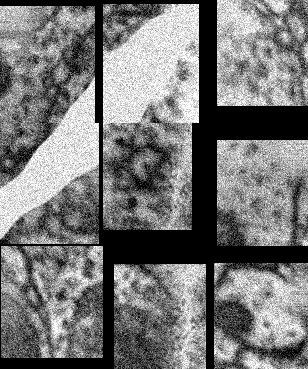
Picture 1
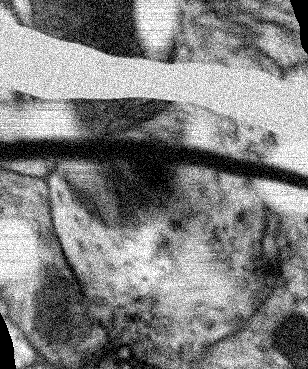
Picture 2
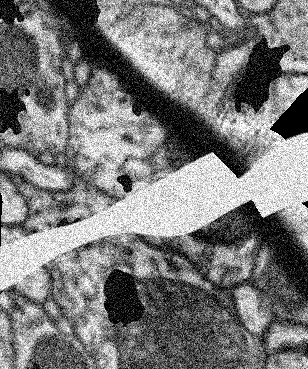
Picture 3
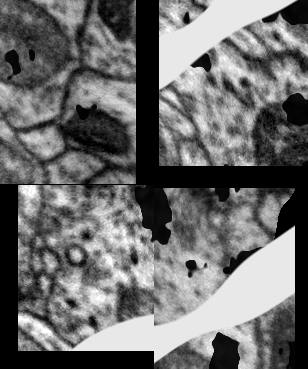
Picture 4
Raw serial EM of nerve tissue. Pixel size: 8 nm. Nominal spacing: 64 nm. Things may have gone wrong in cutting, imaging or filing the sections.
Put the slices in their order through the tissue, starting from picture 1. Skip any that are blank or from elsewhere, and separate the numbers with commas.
1, 2, 3, 4

